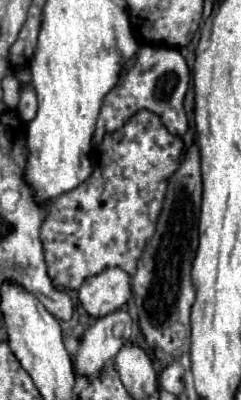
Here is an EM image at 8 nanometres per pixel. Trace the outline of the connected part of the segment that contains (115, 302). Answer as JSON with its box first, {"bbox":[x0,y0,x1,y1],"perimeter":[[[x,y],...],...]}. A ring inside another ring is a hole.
{"bbox":[78,267,130,319],"perimeter":[[[110,267],[94,277],[88,277],[78,289],[80,305],[96,319],[120,309],[130,295],[130,277],[118,267]]]}

